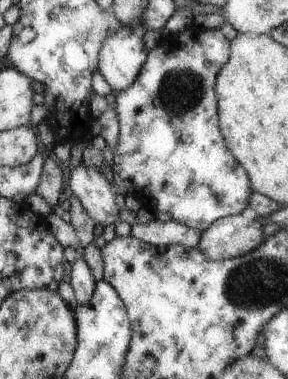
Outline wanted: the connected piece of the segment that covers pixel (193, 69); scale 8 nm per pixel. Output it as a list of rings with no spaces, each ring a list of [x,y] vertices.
[[[198,24],[187,26],[182,33],[162,37],[157,47],[147,52],[145,64],[142,65],[136,81],[128,86],[128,89],[113,95],[112,107],[117,113],[119,121],[119,144],[113,155],[113,173],[116,186],[116,193],[124,197],[132,195],[141,203],[142,208],[148,209],[153,214],[170,213],[171,219],[189,228],[203,232],[209,225],[212,225],[220,218],[241,214],[248,206],[248,200],[253,189],[250,187],[250,180],[245,169],[236,161],[236,158],[227,148],[219,126],[219,115],[217,110],[217,95],[215,92],[215,79],[223,65],[228,63],[231,56],[231,41],[220,31],[220,28],[203,28]]]

